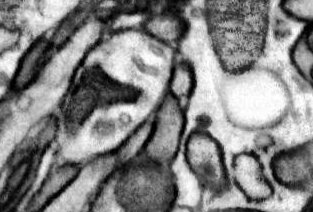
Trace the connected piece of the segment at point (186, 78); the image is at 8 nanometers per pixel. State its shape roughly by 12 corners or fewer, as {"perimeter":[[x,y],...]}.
{"perimeter":[[177,63],[171,79],[175,97],[187,95],[193,87],[193,73]]}

